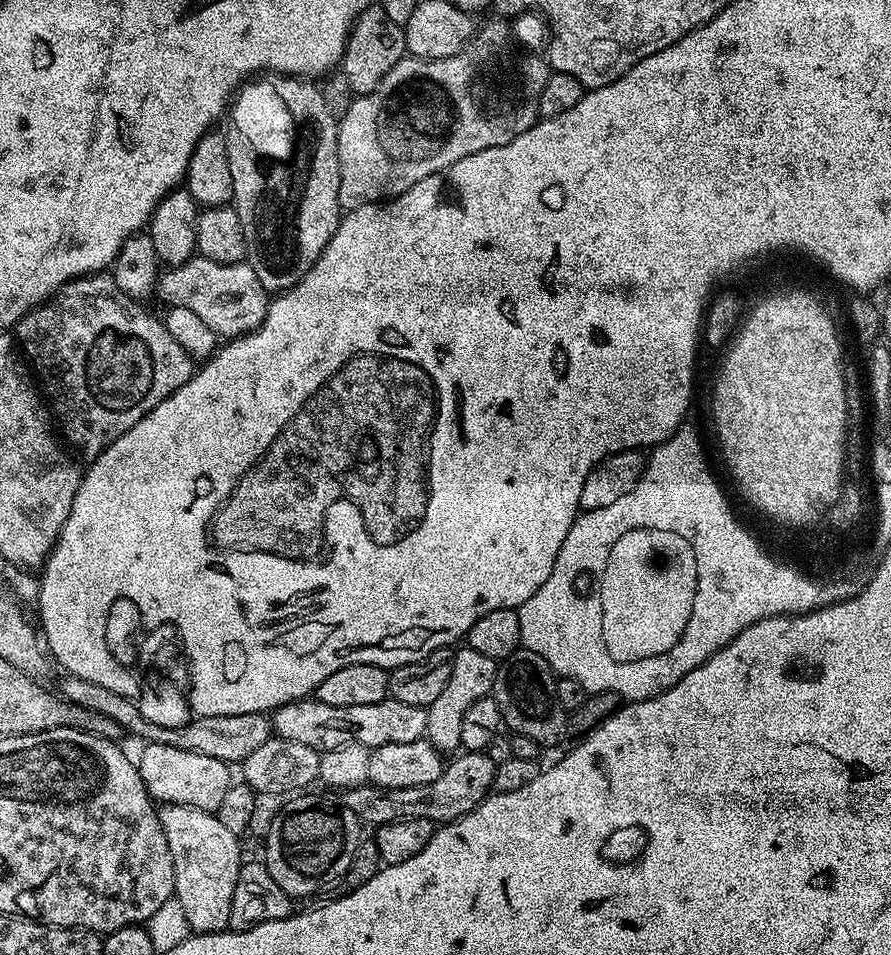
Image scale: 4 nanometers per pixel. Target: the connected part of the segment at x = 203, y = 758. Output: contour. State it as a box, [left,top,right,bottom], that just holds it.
[138,742,234,812]

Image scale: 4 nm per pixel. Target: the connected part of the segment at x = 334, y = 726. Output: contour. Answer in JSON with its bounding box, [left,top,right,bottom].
[270,698,428,754]

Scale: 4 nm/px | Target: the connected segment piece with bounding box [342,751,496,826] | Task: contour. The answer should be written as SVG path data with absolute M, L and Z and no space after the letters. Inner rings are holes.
M461 751L452 759L445 763L442 774L438 774L438 779L427 786L387 788L369 782L343 789L342 802L346 810L353 812L364 826L368 824L379 826L410 818L427 818L433 822L457 820L459 816L470 814L470 810L474 810L483 800L488 799L493 791L496 763L489 758L487 751ZM456 758L457 760L452 760Z

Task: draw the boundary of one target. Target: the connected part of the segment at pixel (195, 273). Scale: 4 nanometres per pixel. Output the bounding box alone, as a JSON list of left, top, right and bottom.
[158,254,270,338]

